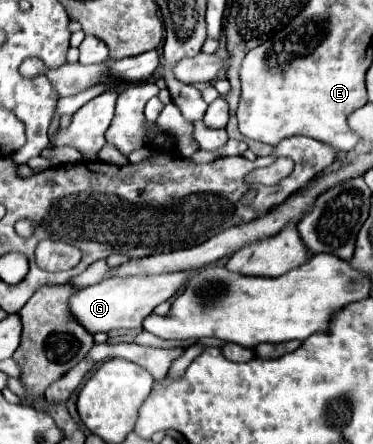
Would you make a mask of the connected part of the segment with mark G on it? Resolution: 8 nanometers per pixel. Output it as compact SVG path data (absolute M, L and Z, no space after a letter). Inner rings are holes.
M161 273L161 275L143 275L143 277L111 277L97 285L81 289L71 299L71 313L81 321L81 325L91 331L111 331L111 329L135 329L143 325L143 317L153 313L153 309L179 293L189 273ZM129 325L129 327L119 327Z

